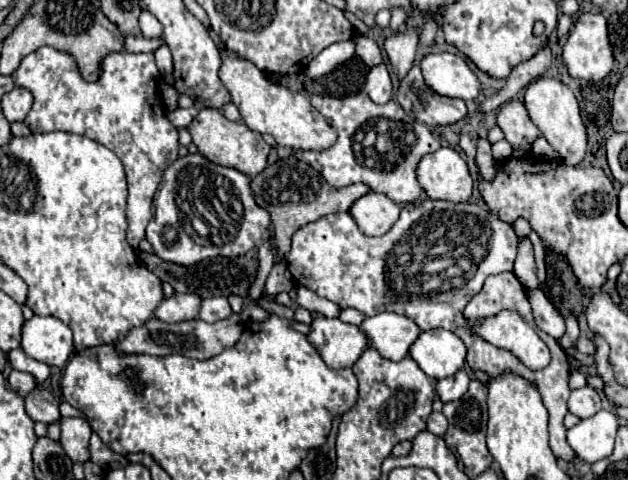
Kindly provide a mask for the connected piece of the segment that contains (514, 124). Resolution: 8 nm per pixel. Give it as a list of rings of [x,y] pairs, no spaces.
[[[518,100],[508,102],[500,110],[500,114],[498,114],[498,126],[502,128],[506,140],[512,144],[512,148],[530,150],[534,140],[540,136],[538,126],[530,120],[528,110]]]

